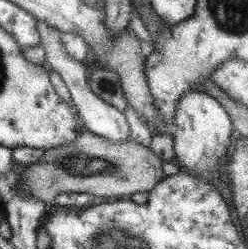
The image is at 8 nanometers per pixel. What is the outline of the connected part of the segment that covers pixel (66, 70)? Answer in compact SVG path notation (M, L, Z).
M35 19L35 22L40 35L39 43L46 56L45 62L48 63L52 70L60 76L60 79L67 87L73 108L76 110L83 123L83 129L86 129L90 133L96 134L98 137L103 137L111 142L128 140L128 124L124 119L123 113L120 113L120 111L114 107L108 106L108 104L90 91L86 78L86 68L81 65L80 62L72 61L72 59L64 53L64 49L62 49L62 43L60 43L61 32L48 27L47 23L40 20Z

